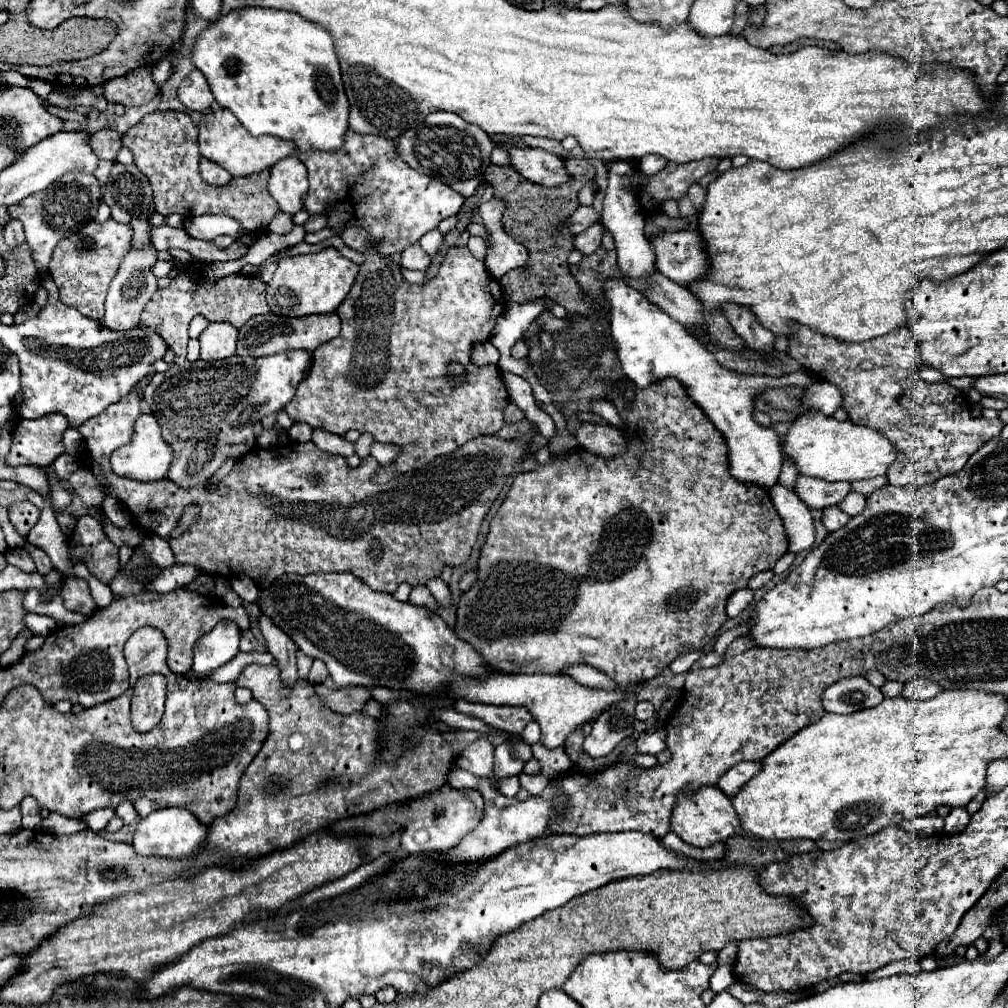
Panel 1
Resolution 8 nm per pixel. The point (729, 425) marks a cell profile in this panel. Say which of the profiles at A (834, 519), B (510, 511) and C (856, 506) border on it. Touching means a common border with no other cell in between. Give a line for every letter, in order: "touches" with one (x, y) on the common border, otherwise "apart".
A: apart
B: touches (708, 419)
C: apart

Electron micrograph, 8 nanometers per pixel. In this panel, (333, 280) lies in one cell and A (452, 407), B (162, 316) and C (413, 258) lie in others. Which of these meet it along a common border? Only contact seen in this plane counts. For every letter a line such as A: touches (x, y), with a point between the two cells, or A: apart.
A: touches (349, 291)
B: touches (266, 299)
C: apart

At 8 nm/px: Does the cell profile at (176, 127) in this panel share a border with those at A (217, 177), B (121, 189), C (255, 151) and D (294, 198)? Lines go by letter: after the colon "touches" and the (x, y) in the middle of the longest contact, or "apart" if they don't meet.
A: touches (205, 181)
B: touches (150, 185)
C: touches (250, 175)
D: touches (270, 193)

